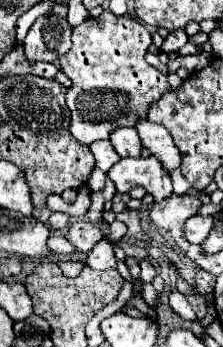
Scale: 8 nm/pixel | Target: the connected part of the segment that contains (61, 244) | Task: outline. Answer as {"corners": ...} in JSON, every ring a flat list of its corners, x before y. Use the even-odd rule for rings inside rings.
{"corners":[[60,233,52,235,52,237,48,239,48,243,50,243,50,251,54,251,54,253,60,253,60,255,72,255,72,253,74,253,74,247,72,247,72,245,66,241,66,237,60,235]]}

